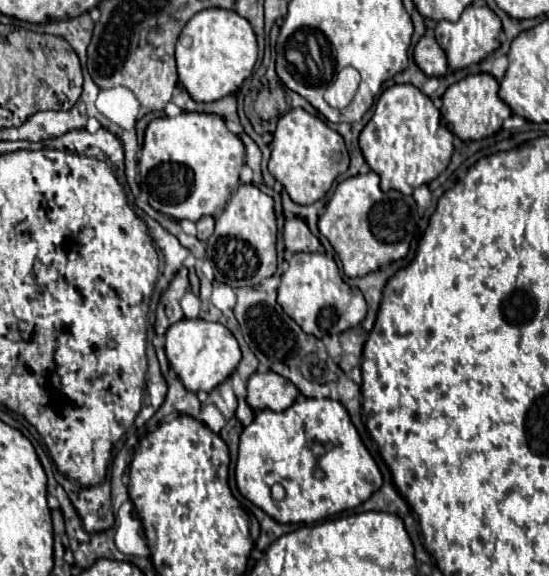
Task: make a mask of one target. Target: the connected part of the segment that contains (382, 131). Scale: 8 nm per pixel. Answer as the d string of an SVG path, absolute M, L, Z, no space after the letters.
M392 85L378 97L374 115L372 115L370 123L364 127L364 131L360 133L360 149L362 149L362 155L368 163L368 167L380 175L382 191L396 189L404 195L410 195L416 187L430 183L448 167L450 155L454 149L452 139L454 139L454 135L440 123L440 111L432 105L430 97L426 97L414 85Z

